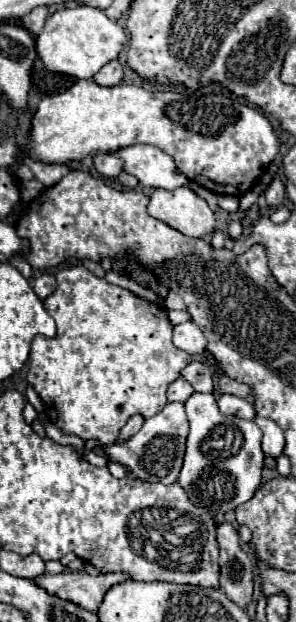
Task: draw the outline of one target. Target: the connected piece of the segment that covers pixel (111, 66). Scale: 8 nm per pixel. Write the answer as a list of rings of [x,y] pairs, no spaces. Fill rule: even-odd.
[[[114,59],[110,63],[106,63],[96,75],[94,75],[94,81],[102,87],[114,87],[122,81],[122,65]]]

